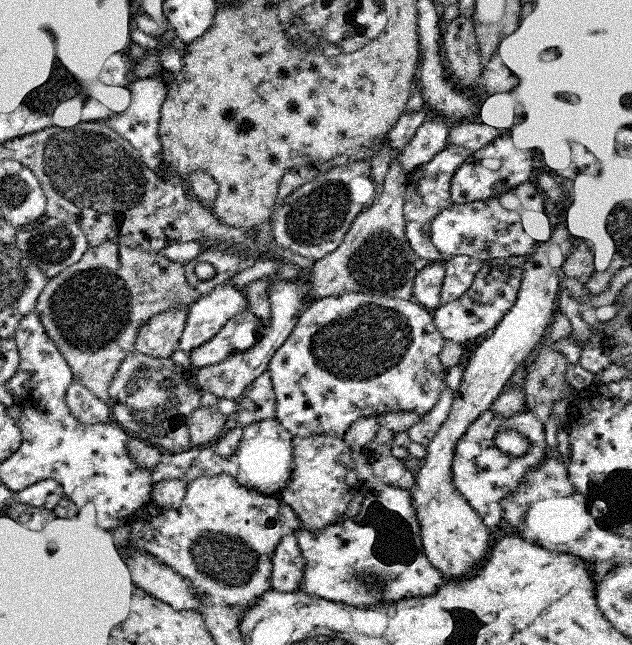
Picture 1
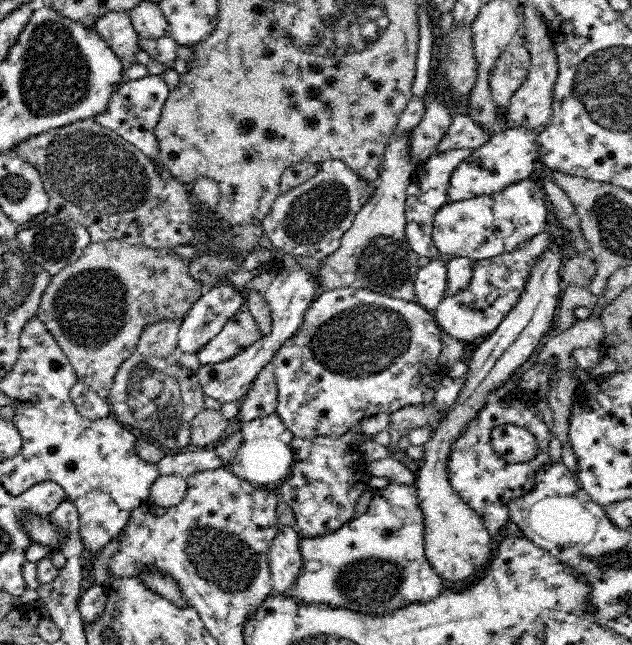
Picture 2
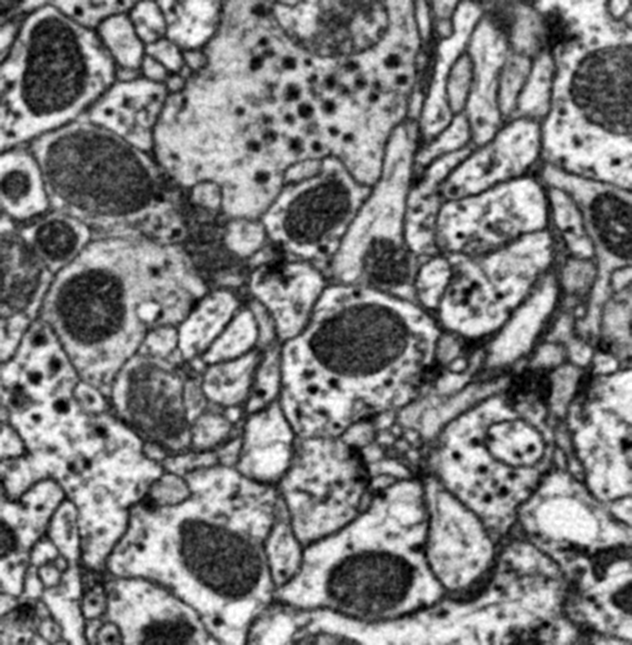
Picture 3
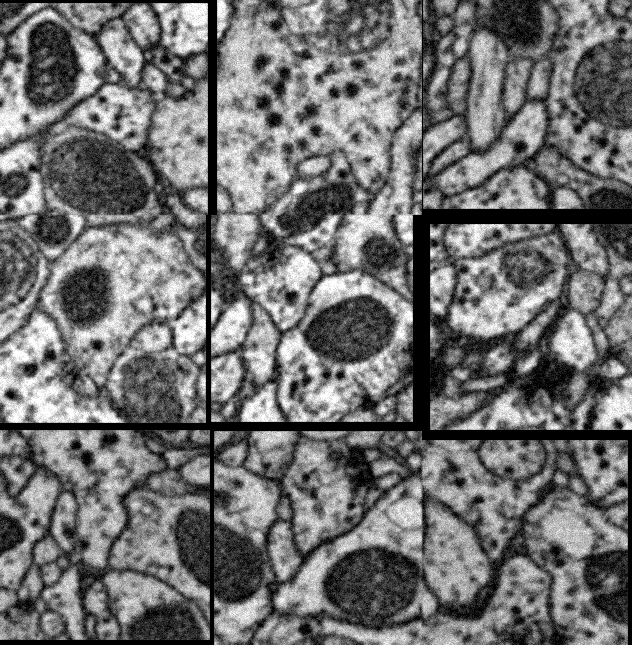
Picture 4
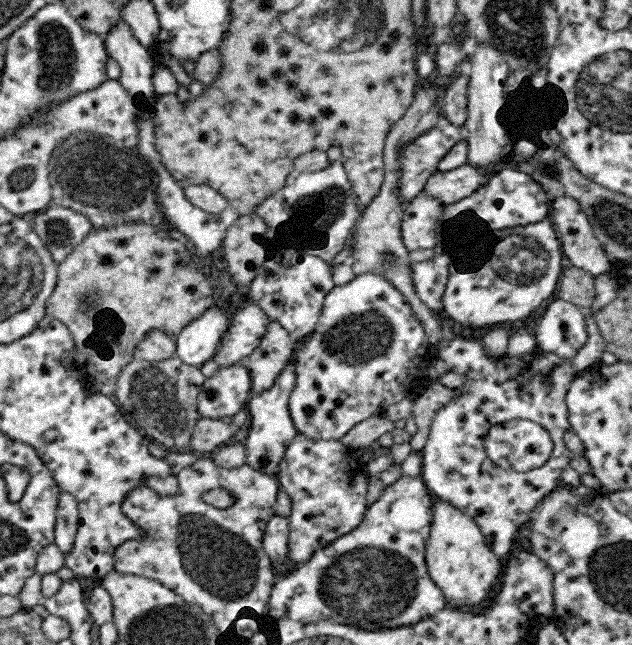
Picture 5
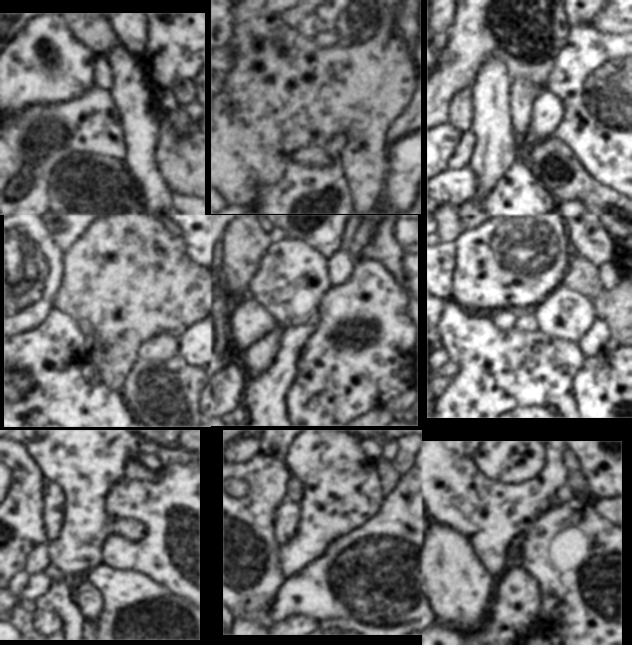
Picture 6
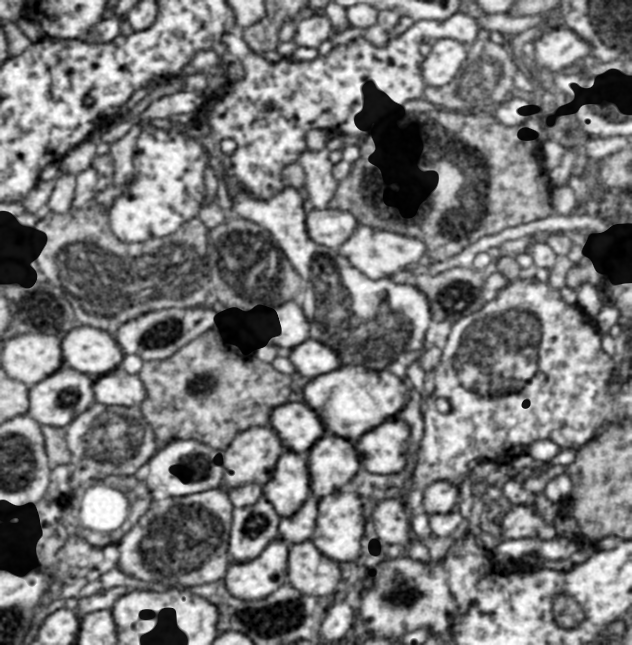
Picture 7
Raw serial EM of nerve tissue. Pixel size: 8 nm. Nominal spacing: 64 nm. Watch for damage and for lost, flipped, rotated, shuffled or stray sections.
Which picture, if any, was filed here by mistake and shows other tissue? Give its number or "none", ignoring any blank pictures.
7

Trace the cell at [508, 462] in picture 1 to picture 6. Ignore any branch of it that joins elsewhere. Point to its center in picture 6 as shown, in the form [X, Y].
[499, 371]

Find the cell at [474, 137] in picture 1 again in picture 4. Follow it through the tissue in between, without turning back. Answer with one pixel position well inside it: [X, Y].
[437, 138]

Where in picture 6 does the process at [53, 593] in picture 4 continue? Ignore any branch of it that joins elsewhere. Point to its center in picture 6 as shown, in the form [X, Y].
[58, 599]

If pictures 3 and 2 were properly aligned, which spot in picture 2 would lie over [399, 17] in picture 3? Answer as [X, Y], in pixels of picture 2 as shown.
[399, 17]

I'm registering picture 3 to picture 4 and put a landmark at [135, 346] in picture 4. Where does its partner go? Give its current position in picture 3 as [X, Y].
[140, 354]

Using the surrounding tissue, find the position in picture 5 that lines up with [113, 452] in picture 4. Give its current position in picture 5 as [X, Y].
[114, 458]

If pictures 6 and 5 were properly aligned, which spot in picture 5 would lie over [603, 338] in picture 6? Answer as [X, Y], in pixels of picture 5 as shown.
[598, 351]

